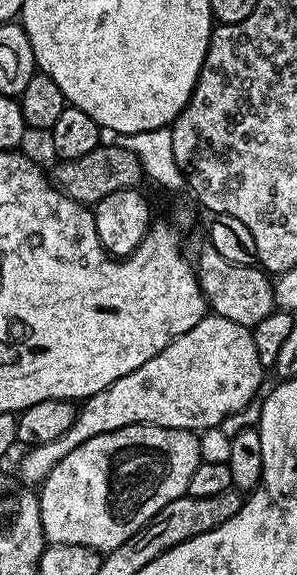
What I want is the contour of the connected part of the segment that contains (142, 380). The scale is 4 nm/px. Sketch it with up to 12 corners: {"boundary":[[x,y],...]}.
{"boundary":[[208,313],[31,447],[40,485],[72,449],[151,423],[201,433],[259,398],[253,330]]}

